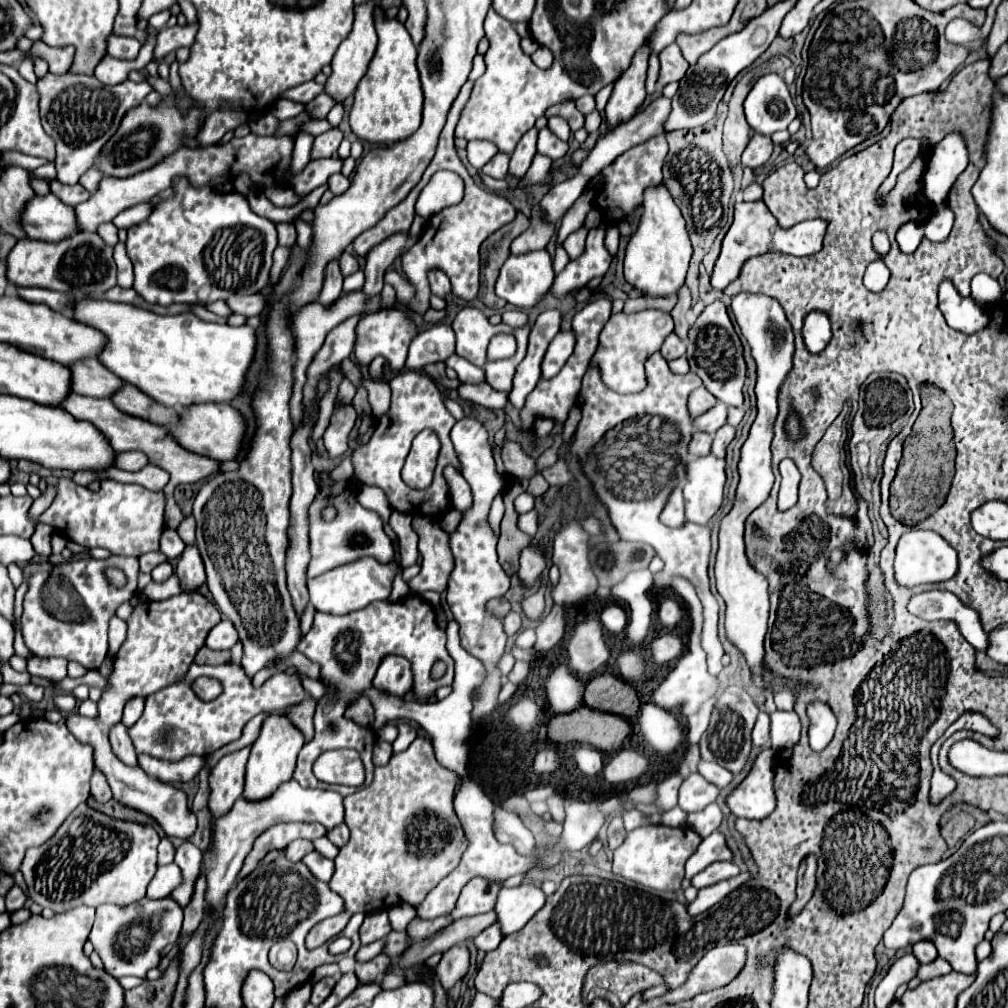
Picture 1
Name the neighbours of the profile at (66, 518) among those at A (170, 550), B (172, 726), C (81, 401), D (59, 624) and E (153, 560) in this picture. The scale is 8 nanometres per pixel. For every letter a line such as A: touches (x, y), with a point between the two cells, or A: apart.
A: touches (160, 539)
B: apart
C: touches (165, 507)
D: touches (124, 555)
E: touches (147, 552)

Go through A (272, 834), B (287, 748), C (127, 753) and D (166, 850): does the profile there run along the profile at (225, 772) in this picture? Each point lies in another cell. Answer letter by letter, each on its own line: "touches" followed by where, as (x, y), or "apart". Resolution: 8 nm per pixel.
A: apart
B: touches (245, 770)
C: apart
D: apart

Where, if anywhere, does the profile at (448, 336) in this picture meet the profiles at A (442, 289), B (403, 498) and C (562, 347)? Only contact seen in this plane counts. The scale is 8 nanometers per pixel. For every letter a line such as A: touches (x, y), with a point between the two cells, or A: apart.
A: apart
B: touches (413, 370)
C: apart

